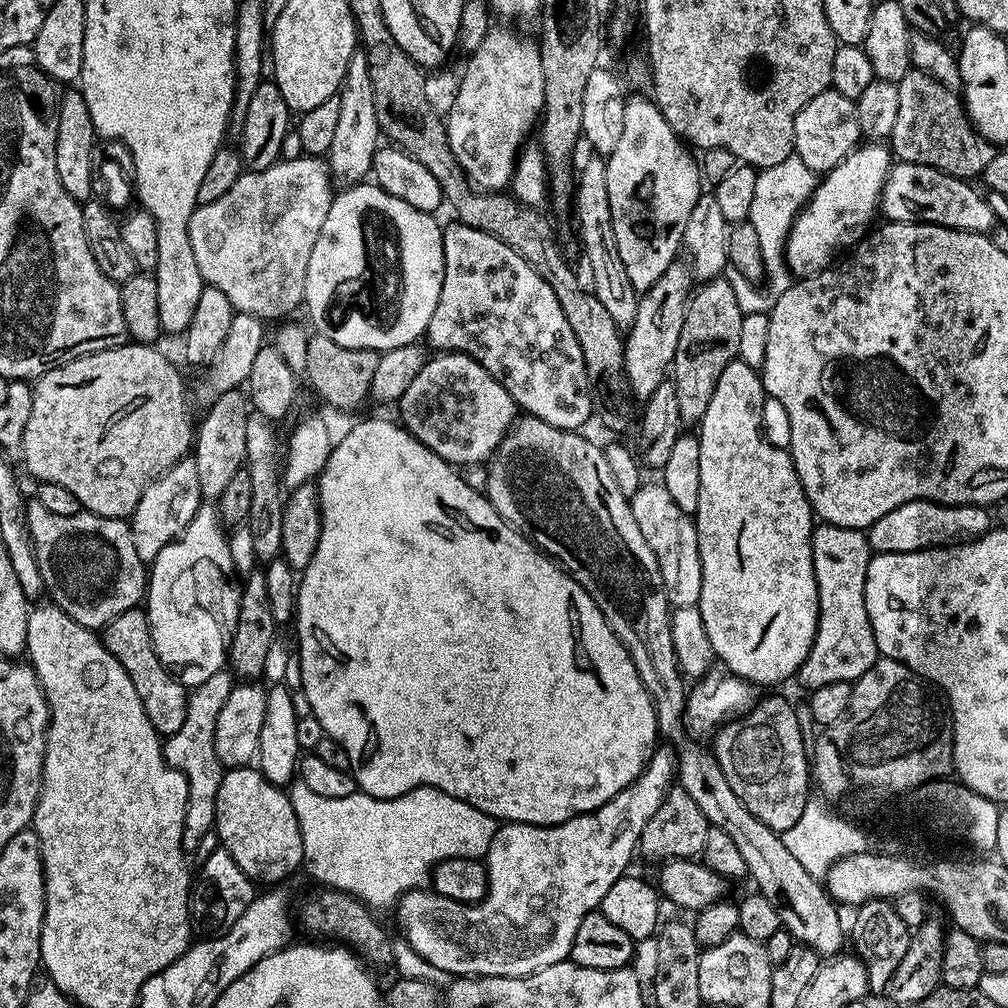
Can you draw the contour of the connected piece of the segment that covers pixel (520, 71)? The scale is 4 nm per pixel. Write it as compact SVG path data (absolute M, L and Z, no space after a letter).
M492 26L482 38L482 46L467 59L464 77L446 115L446 139L477 189L504 190L509 187L528 131L537 127L545 109L540 49L535 39L527 40L508 28Z

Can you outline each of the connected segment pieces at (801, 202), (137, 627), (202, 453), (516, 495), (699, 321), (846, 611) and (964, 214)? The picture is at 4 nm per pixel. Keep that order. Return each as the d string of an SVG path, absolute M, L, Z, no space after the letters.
M793 154L778 162L778 166L759 169L756 177L758 182L754 186L754 202L750 206L747 221L753 224L761 242L766 285L772 292L785 292L794 282L794 277L784 258L784 245L788 243L788 235L796 217L816 192L818 174L810 170L802 158Z
M137 606L118 614L104 625L102 639L110 654L118 660L134 682L134 690L142 700L148 721L155 726L161 737L173 736L186 720L190 692L158 658L156 647L152 645L152 631L148 625L147 611Z
M234 388L220 394L207 405L206 410L208 413L205 414L204 421L201 424L199 421L194 432L194 459L200 471L203 495L219 498L222 490L226 490L226 482L230 482L230 478L234 478L234 474L241 471L245 463L246 422L250 413L250 400L240 388Z
M525 415L519 422L513 423L510 434L504 437L503 444L497 450L495 456L492 457L487 465L488 484L486 495L488 500L494 506L494 510L502 519L508 521L509 524L520 529L521 532L527 534L533 545L539 548L541 553L547 554L567 575L571 576L577 584L581 584L583 588L590 594L590 598L598 606L598 610L602 610L602 614L606 618L606 622L610 626L610 630L614 630L614 634L624 643L624 649L630 654L634 666L638 670L638 678L642 678L642 686L646 686L646 690L652 699L652 705L656 711L656 727L659 735L664 736L669 745L678 753L678 784L679 787L686 790L686 794L690 794L690 798L694 798L694 802L698 802L698 810L702 810L702 814L708 820L709 825L714 828L726 830L726 834L730 834L730 838L734 841L734 846L738 846L738 850L742 854L742 860L746 862L748 867L747 875L753 876L756 879L759 895L764 896L770 902L770 906L774 906L780 915L780 923L791 934L793 941L806 944L809 948L814 949L821 958L831 958L841 955L846 948L846 924L840 921L841 909L838 907L835 900L828 895L828 889L817 877L811 876L805 868L798 862L798 858L794 858L794 854L790 854L790 850L786 850L786 842L783 835L775 832L770 826L766 826L758 818L754 818L754 814L750 814L750 810L746 810L746 806L738 798L738 794L734 794L734 790L730 790L730 782L726 782L726 778L722 774L722 770L718 766L715 755L707 747L704 748L703 743L697 742L690 738L690 733L686 727L684 711L688 706L689 689L684 688L686 685L686 677L681 672L678 666L678 658L674 654L674 638L670 638L670 622L672 621L672 608L669 605L664 587L662 586L662 574L658 570L658 558L654 558L654 550L650 550L650 546L646 546L646 538L642 538L642 530L638 530L638 522L634 522L634 514L629 497L622 494L622 490L618 490L618 482L614 482L614 474L610 470L610 465L606 463L604 457L604 448L601 445L591 444L586 437L580 436L579 431L565 430L563 428L555 428L546 422L539 420L537 416Z
M726 276L705 281L689 299L681 337L678 338L675 358L670 366L678 410L685 425L695 425L705 416L718 378L729 362L738 358L739 333L742 331L743 316L734 288Z
M821 523L812 534L812 561L818 586L820 617L816 637L798 681L805 690L830 686L830 682L852 684L866 674L878 659L870 614L866 614L866 570L870 559L867 535L859 528Z
M896 162L888 169L888 177L880 195L879 211L885 221L894 224L937 224L943 228L957 228L959 232L991 233L998 223L996 212L968 184L971 183L967 179L948 176L930 166Z

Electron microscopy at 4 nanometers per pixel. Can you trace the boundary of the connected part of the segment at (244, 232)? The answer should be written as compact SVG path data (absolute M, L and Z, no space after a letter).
M301 154L297 159L279 160L267 167L266 170L241 173L237 182L218 198L218 202L208 205L199 205L192 212L190 218L190 246L194 246L194 262L198 262L198 270L207 285L222 290L226 298L230 298L233 309L237 313L245 312L247 315L257 316L264 322L279 321L281 318L291 317L292 311L304 303L304 283L306 282L306 266L310 266L310 254L314 251L314 242L318 242L318 234L322 230L322 222L326 222L326 214L330 214L330 206L334 195L334 182L331 177L327 159L320 156Z

